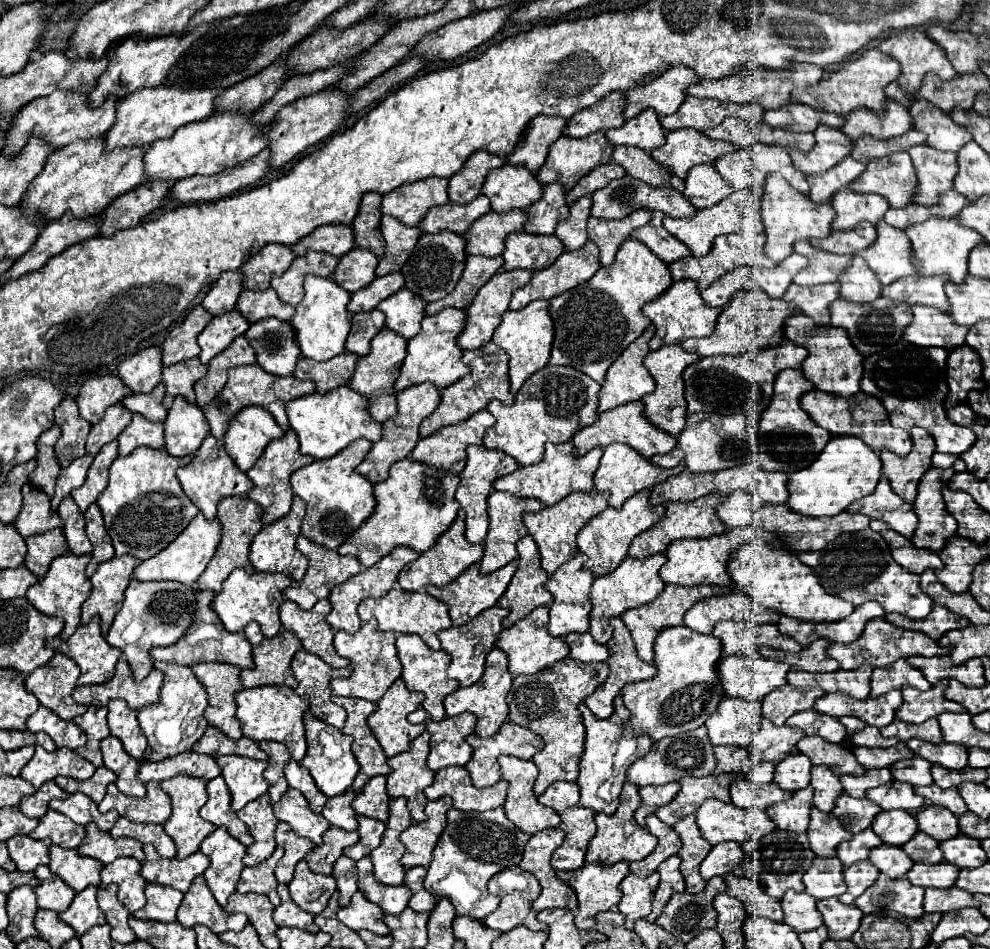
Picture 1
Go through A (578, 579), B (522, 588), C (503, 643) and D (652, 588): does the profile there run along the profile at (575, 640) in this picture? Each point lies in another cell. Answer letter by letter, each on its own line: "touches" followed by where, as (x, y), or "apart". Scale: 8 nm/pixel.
A: touches (576, 632)
B: apart
C: touches (567, 646)
D: touches (595, 639)

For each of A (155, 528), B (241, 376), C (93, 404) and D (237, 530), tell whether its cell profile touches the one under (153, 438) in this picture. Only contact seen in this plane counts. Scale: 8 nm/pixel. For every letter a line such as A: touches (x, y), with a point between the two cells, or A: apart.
A: touches (140, 447)
B: apart
C: apart
D: apart

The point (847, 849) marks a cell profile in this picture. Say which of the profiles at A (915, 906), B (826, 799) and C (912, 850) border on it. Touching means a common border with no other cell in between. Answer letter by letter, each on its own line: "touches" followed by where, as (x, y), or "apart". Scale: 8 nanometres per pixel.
A: apart
B: apart
C: apart

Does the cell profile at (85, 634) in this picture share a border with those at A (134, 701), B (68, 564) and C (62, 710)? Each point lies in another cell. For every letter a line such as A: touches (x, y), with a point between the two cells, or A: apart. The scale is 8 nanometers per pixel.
A: touches (104, 681)
B: touches (72, 633)
C: touches (74, 662)

